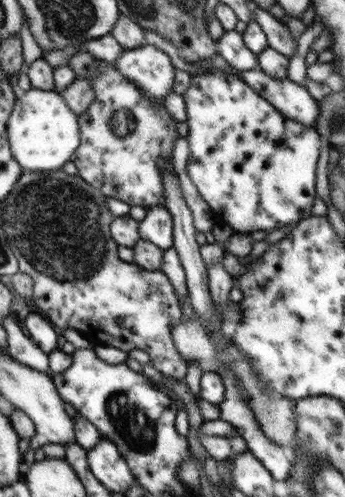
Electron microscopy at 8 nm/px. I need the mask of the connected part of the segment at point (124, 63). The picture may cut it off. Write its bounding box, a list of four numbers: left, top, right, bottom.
[113,45,175,99]

